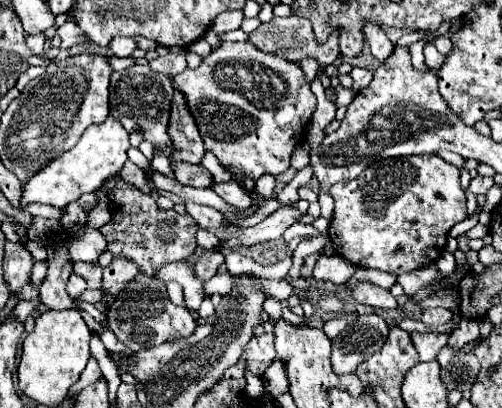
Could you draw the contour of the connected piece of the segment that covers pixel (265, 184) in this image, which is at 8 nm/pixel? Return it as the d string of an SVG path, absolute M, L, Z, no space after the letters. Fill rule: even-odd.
M261 175L257 179L257 191L261 191L261 197L263 199L269 199L273 197L273 189L275 189L275 177L273 175Z

